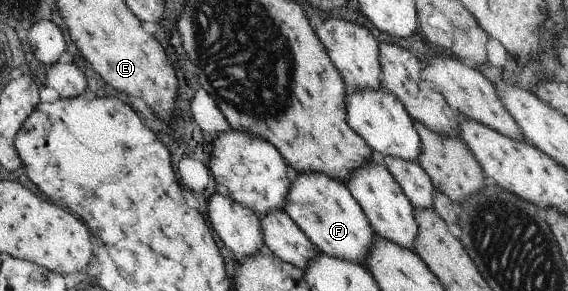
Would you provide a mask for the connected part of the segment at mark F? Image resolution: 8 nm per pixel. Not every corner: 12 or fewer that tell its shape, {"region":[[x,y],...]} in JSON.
{"region":[[289,176],[284,213],[317,251],[364,262],[374,232],[346,183]]}

